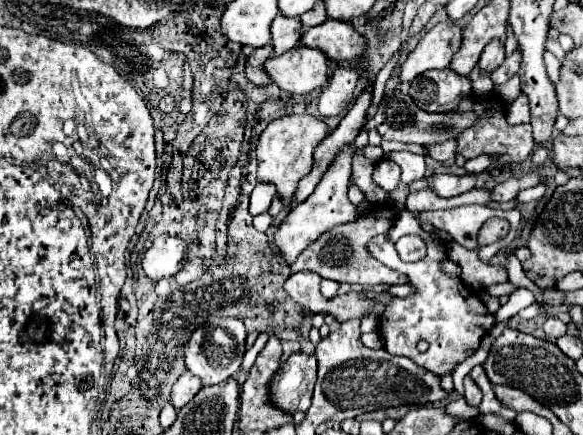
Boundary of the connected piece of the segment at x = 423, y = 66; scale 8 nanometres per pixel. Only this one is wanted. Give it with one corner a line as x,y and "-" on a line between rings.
437,23
427,31
417,47
407,55
401,65
401,81
413,81
415,75
421,75
429,69
449,67
453,55
461,47
461,27
455,23

